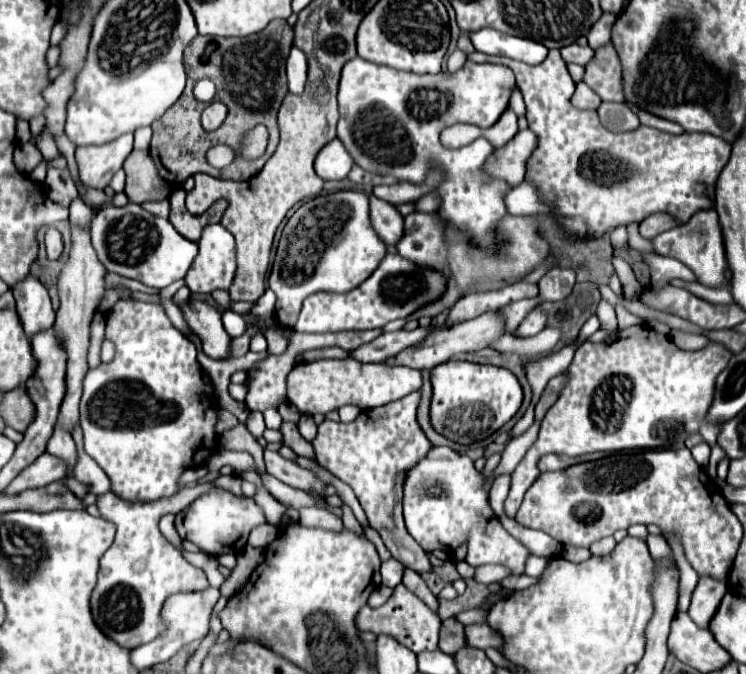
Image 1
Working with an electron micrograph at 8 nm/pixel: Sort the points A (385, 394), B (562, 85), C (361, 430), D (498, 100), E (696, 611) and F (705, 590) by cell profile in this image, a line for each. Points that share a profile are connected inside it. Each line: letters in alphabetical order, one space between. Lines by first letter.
A
B
C
D
E F

